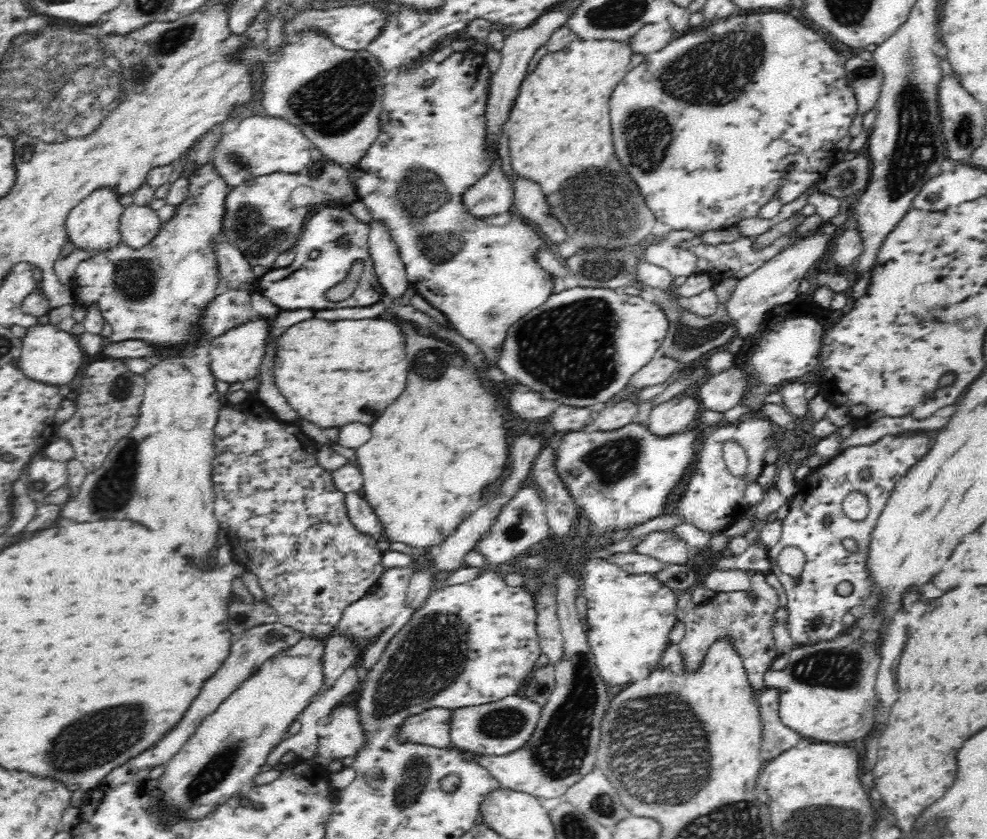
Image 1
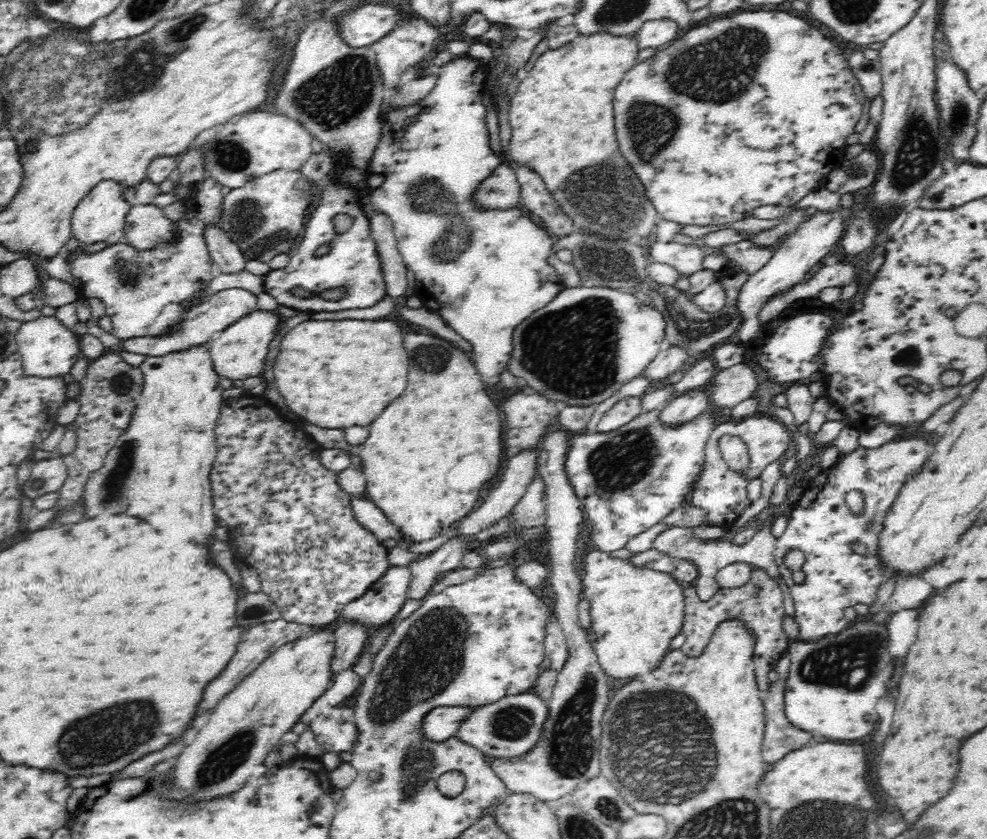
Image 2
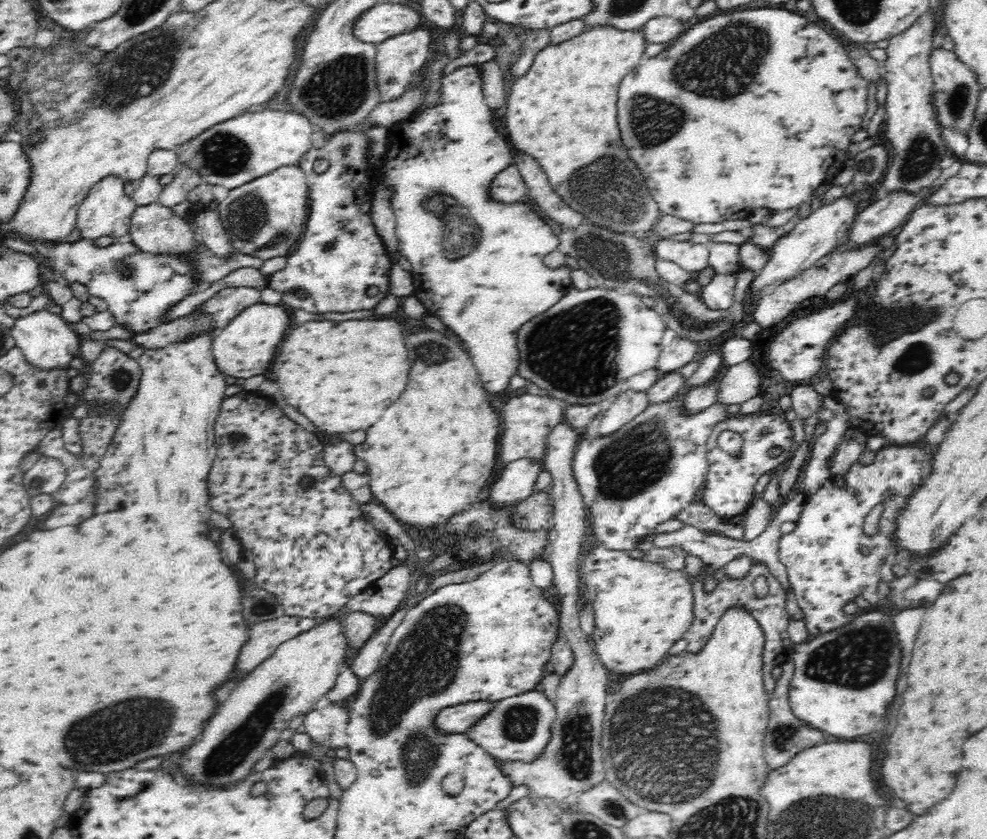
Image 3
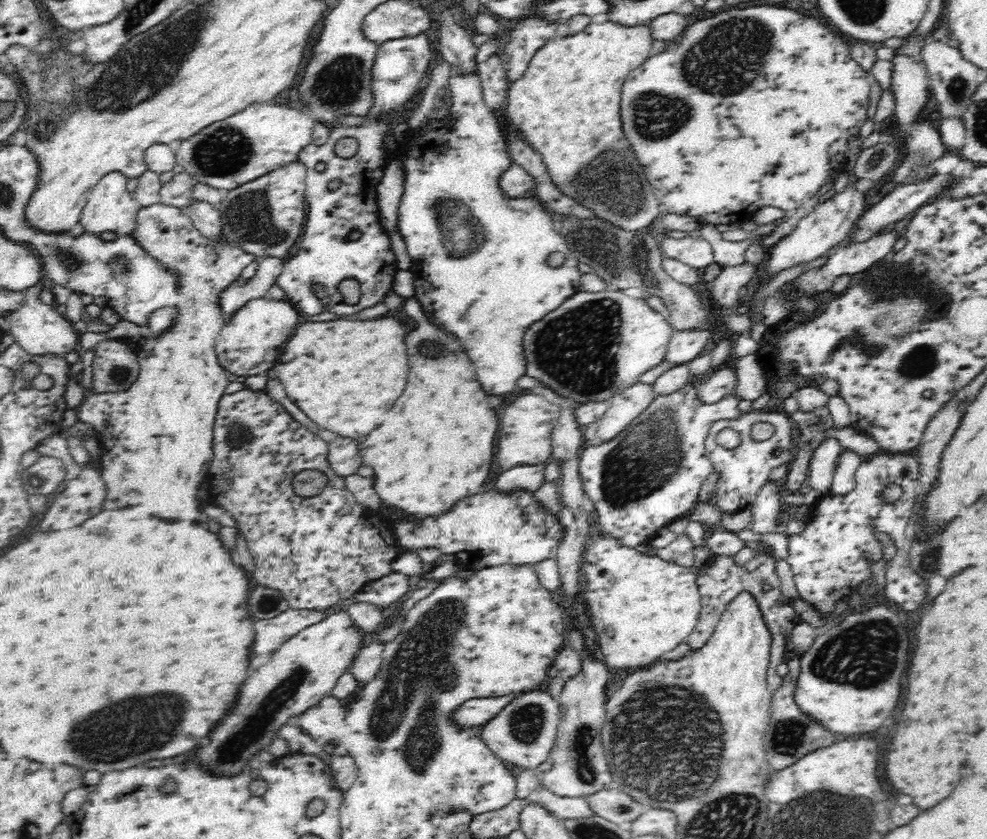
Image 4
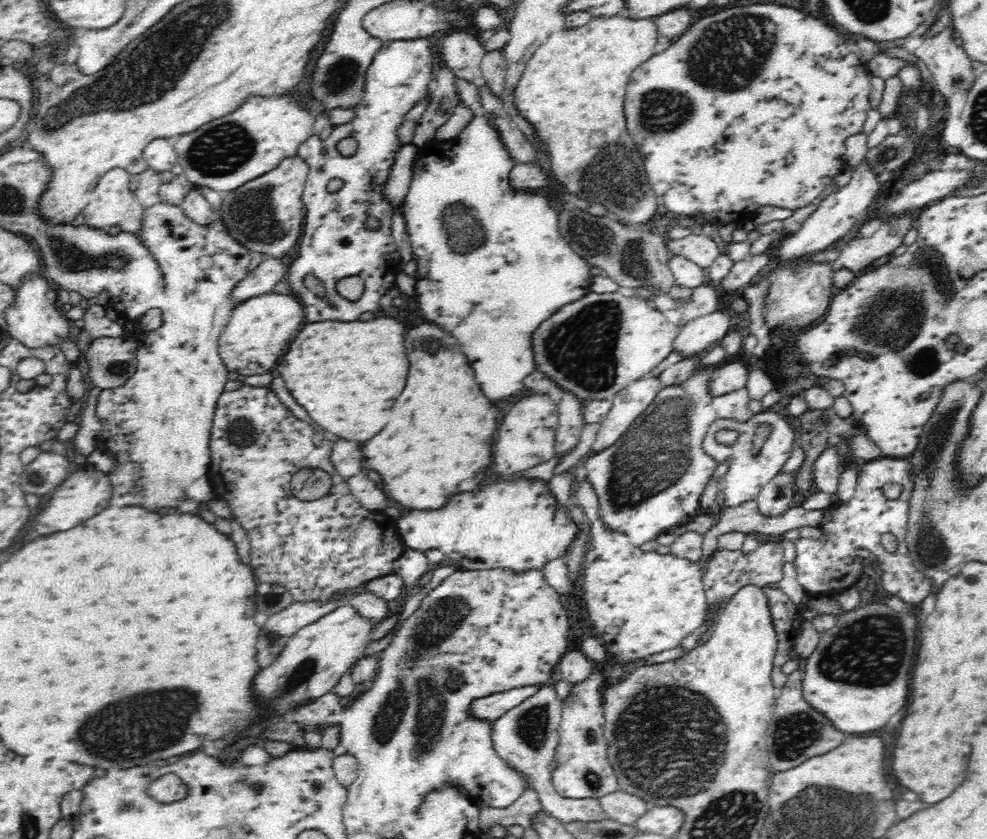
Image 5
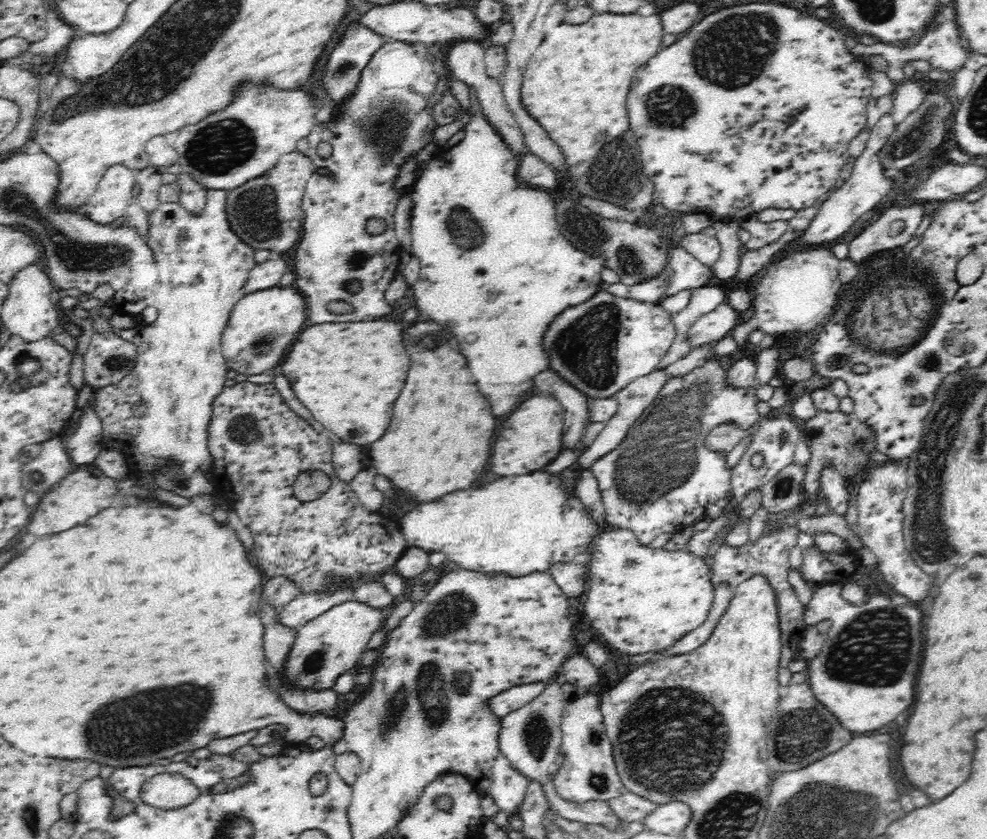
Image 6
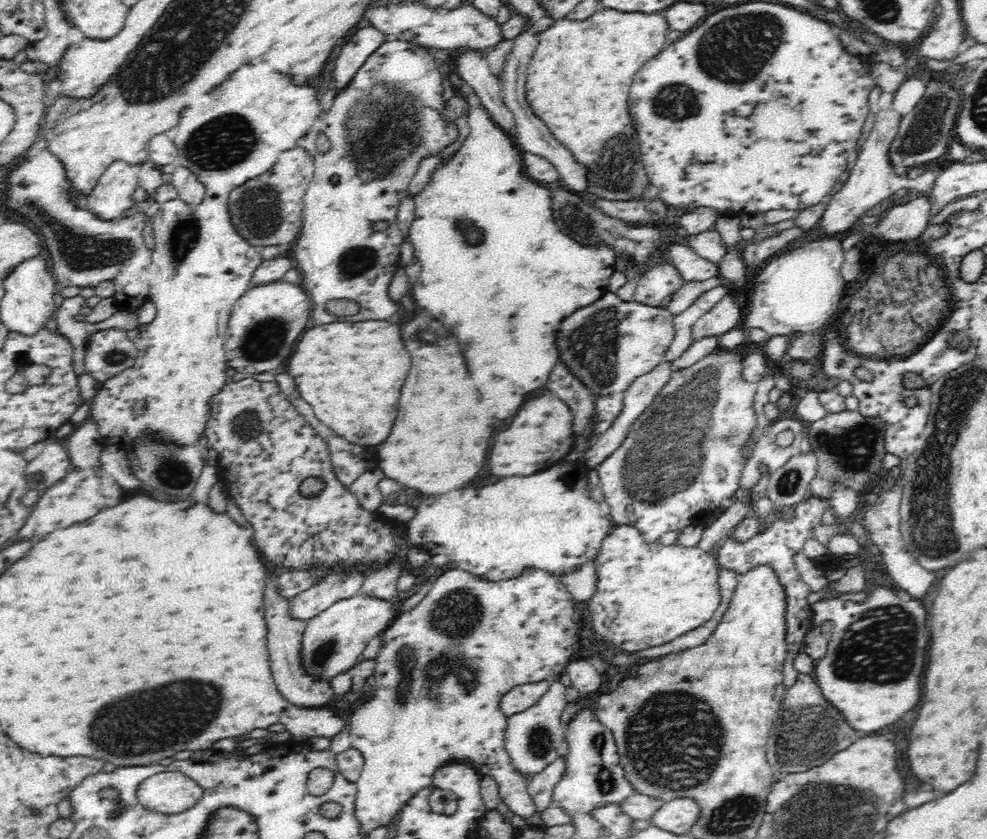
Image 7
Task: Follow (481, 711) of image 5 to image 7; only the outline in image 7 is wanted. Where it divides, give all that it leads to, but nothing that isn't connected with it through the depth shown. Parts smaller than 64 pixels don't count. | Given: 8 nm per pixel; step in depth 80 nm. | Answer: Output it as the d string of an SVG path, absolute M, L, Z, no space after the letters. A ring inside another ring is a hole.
M541 680L530 684L522 684L514 686L510 692L504 694L500 702L502 711L508 716L524 712L528 708L532 708L548 692L551 681Z

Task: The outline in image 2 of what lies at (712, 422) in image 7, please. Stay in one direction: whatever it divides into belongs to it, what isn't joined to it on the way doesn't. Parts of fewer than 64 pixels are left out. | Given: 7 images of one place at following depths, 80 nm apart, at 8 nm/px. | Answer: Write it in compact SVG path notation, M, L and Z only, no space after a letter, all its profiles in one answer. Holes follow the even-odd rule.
M654 409L639 414L618 430L609 433L585 431L571 436L566 473L584 506L585 518L594 526L592 539L601 551L616 552L626 548L634 536L646 532L654 524L662 523L676 508L684 507L684 502L690 498L704 470L706 443L721 421L716 417L715 410L710 409L688 422L668 424L662 421L660 409Z

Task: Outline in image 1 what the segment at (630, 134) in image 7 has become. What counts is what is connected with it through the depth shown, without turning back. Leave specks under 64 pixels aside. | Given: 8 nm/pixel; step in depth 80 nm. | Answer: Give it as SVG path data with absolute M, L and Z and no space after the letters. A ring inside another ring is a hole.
M580 37L574 39L568 46L562 50L549 52L535 66L535 69L527 73L519 86L518 94L513 100L512 108L507 118L507 127L509 144L509 156L512 158L512 168L518 174L530 174L530 178L534 178L536 182L542 184L542 190L546 190L546 199L550 200L554 214L558 214L558 218L562 218L564 226L568 228L568 238L560 241L560 250L558 254L562 258L570 258L578 248L582 247L621 247L628 246L642 246L642 240L650 233L653 224L657 221L654 212L644 202L644 196L640 194L638 184L630 178L630 174L624 170L622 162L616 158L616 150L614 150L614 140L612 140L612 122L610 122L610 96L614 92L614 86L620 82L628 70L630 70L630 62L632 62L632 45L630 40L625 42L616 42L616 40L580 40Z

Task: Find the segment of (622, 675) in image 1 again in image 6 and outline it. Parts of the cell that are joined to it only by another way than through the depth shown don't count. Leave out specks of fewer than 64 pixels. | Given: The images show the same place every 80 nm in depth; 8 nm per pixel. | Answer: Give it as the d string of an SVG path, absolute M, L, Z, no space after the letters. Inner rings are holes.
M609 528L604 530L601 537L593 543L593 548L590 555L585 558L588 568L588 591L585 595L586 614L592 622L592 626L602 634L602 638L612 644L616 650L622 650L622 652L628 652L630 655L644 654L645 652L659 651L663 648L672 646L676 640L682 638L687 632L698 628L710 614L712 610L712 604L714 604L714 594L716 586L714 586L713 580L713 567L706 562L706 558L702 555L697 555L694 551L688 549L681 550L666 550L666 548L650 548L650 546L643 545L636 537L636 533L630 529L616 529Z

